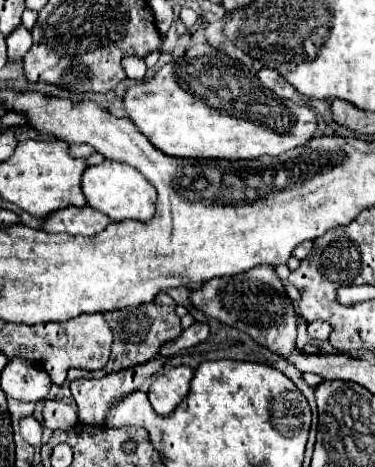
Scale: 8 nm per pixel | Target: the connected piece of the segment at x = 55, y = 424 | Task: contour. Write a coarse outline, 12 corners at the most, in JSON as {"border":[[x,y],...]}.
{"border":[[46,400],[42,414],[50,430],[78,424],[76,410],[60,400]]}

